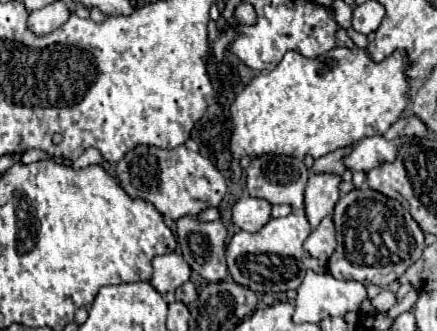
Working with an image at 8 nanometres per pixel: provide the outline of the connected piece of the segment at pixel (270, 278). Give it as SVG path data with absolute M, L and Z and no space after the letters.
M292 212L286 218L270 218L270 222L254 234L238 230L226 246L230 276L234 278L234 282L250 288L256 294L296 290L302 284L306 270L326 272L326 262L316 260L308 256L308 252L304 252L302 244L310 236L310 232L312 228L302 212Z

